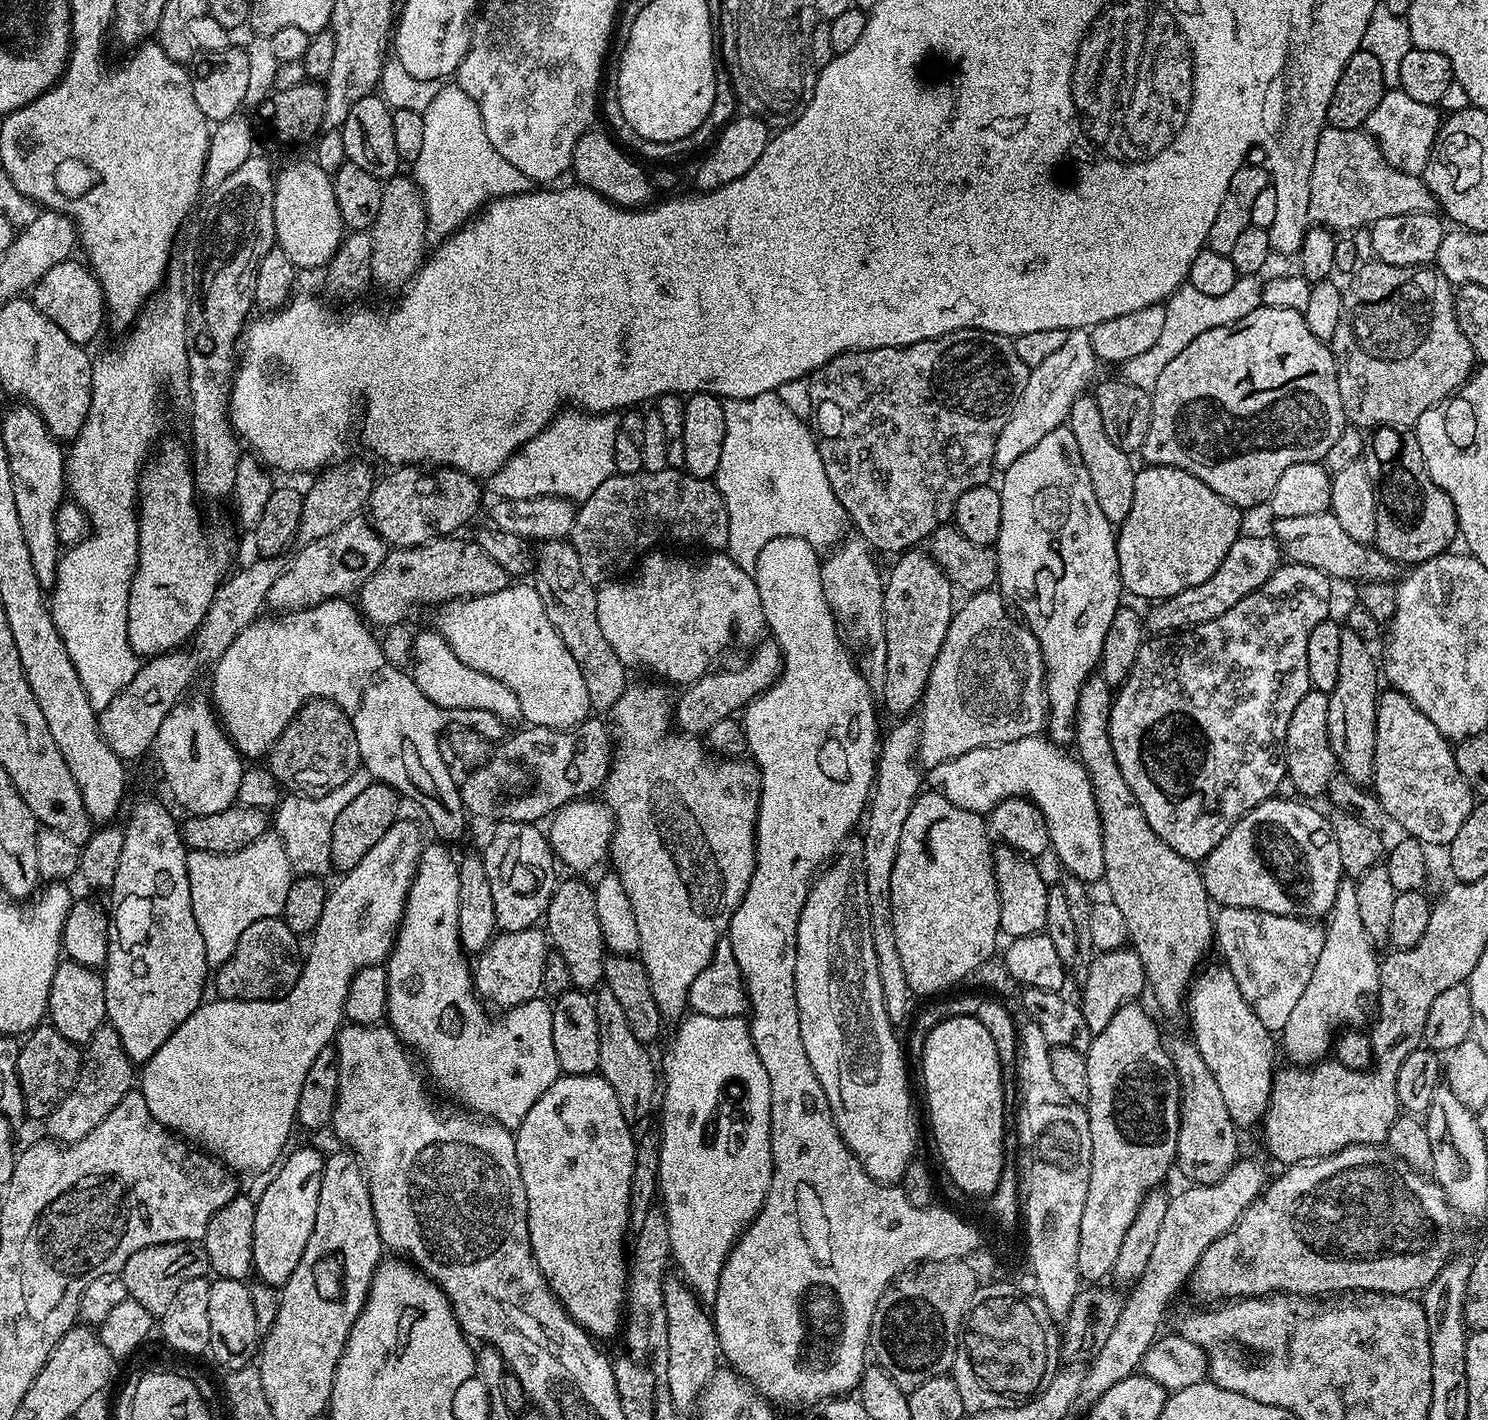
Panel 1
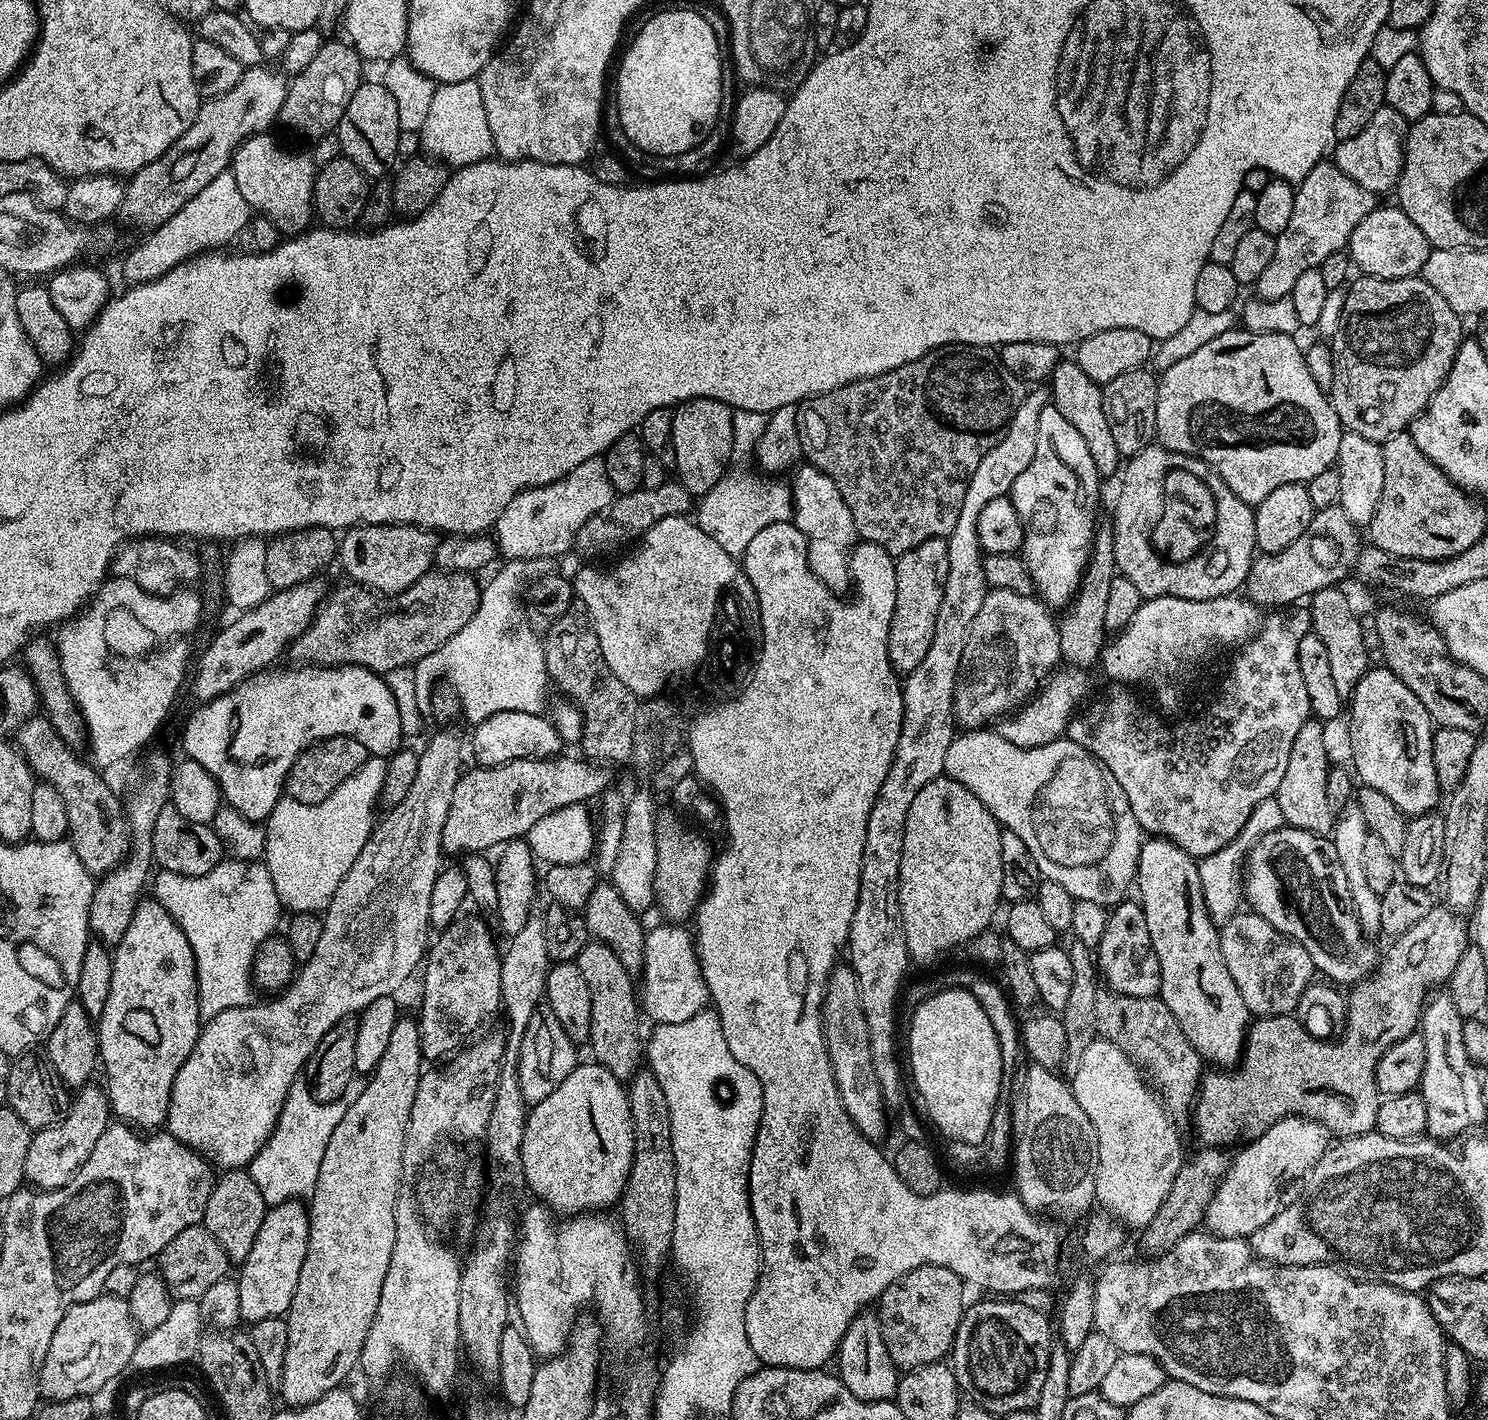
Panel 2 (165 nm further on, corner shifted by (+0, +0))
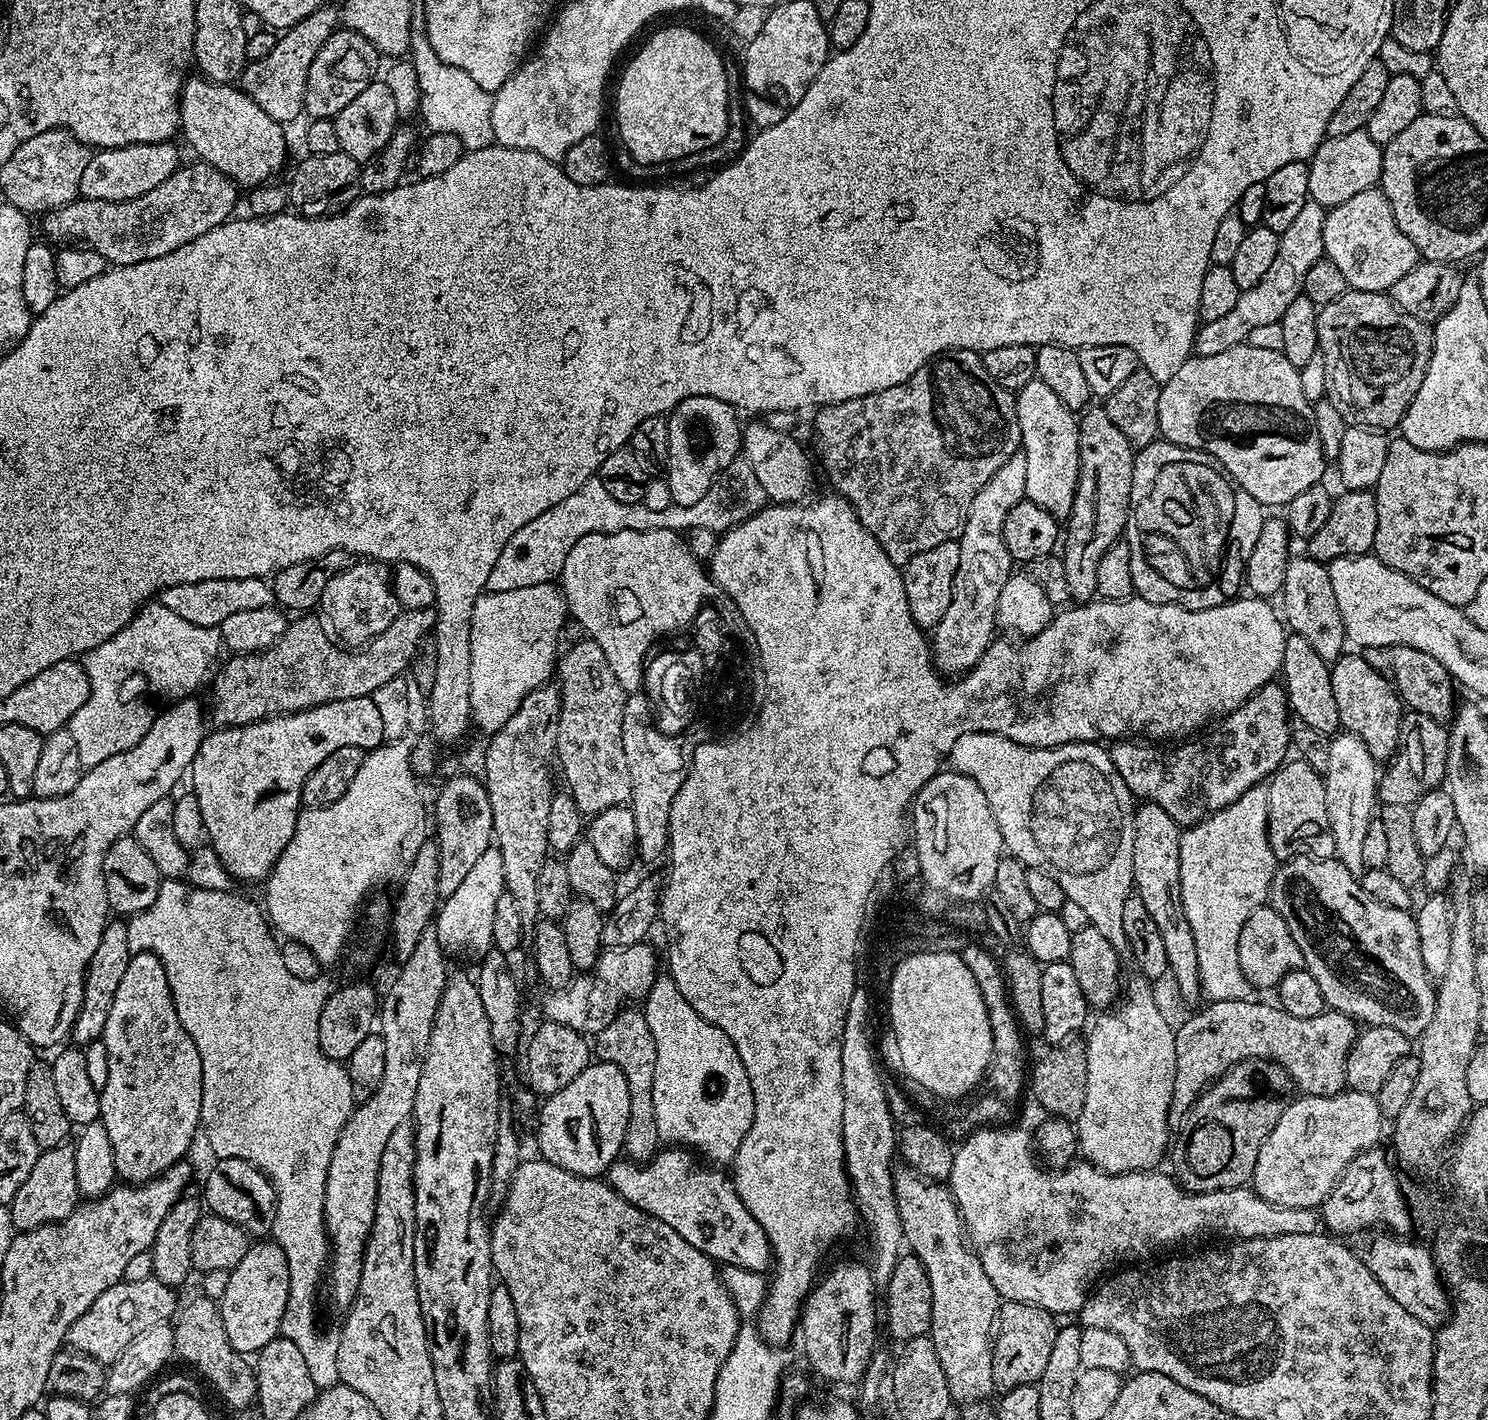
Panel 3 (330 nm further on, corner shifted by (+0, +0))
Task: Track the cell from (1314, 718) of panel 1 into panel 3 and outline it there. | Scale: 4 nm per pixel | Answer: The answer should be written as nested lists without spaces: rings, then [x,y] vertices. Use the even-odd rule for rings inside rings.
[[[1303,758],[1289,759],[1272,773],[1267,781],[1268,841],[1277,861],[1293,860],[1295,856],[1312,856],[1315,860],[1335,857],[1334,830],[1326,811],[1326,786],[1321,773],[1315,772]]]

